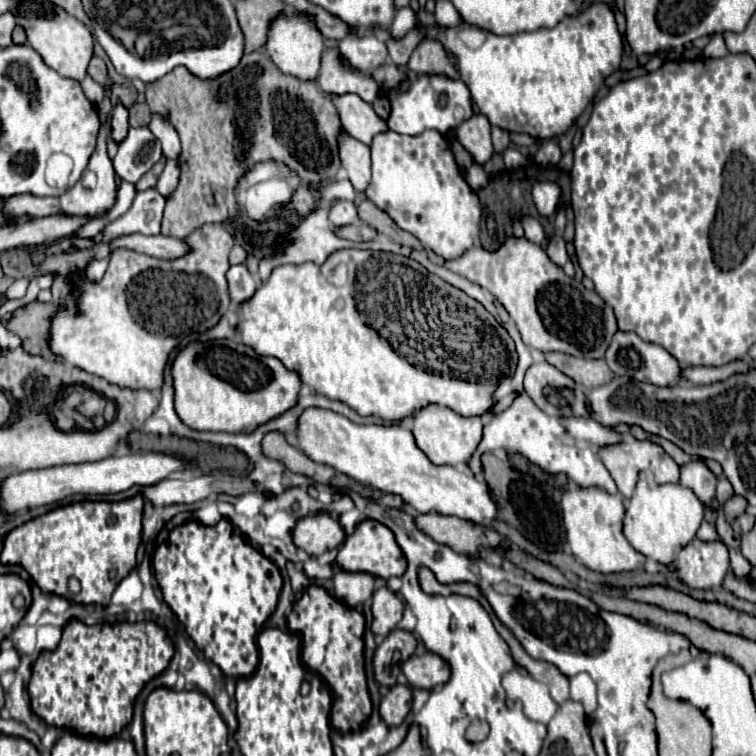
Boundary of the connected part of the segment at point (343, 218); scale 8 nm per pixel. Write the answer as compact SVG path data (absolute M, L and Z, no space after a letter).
M336 200L330 208L330 222L334 226L344 226L344 224L352 224L356 222L356 206L354 202L348 202L348 200Z

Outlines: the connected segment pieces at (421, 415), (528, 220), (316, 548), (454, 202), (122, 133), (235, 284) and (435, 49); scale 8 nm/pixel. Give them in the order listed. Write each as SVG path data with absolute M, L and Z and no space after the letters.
M428 404L410 414L410 420L414 422L414 440L416 446L428 456L430 462L434 464L466 464L476 450L480 438L482 438L482 418L480 416L460 416L450 408L438 406L438 404Z
M522 216L520 222L522 222L522 228L524 228L524 236L526 236L530 242L534 242L534 244L542 244L542 240L544 240L544 230L542 230L540 222L538 222L536 218L532 218L532 216Z
M324 512L300 518L292 532L292 540L308 556L320 556L326 550L340 548L346 540L346 532L336 518Z
M386 130L374 136L370 150L372 180L364 194L384 210L398 228L414 234L444 260L458 258L464 250L474 246L480 236L482 204L478 194L466 184L444 134L440 138L438 130L424 130L418 136L406 136Z
M116 106L110 118L110 132L114 142L122 142L128 134L128 110L124 106Z
M244 264L230 266L230 270L226 272L226 280L228 280L232 304L240 304L240 302L248 300L256 290L256 280L252 278L252 274L248 272L248 268Z
M424 40L412 54L408 68L416 74L448 74L458 78L454 60L444 52L444 48L434 40Z

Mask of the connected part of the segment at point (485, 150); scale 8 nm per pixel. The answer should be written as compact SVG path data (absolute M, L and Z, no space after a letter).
M474 114L472 118L464 120L458 126L456 134L460 144L474 156L478 164L484 164L494 154L494 146L490 138L490 122L484 114Z

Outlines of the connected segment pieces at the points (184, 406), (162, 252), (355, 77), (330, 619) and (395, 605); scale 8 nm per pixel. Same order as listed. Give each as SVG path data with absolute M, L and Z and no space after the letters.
M238 338L212 340L210 344L192 342L176 354L172 362L174 408L188 428L208 432L250 432L296 404L300 378L288 372L280 360L268 356L260 356L258 376L258 354L236 340Z
M126 234L126 236L118 236L112 238L108 242L110 252L118 250L118 248L128 248L134 252L142 252L154 258L180 258L180 254L184 254L184 250L188 250L188 246L184 246L182 240L178 238L168 238L168 236L144 236L144 234Z
M338 48L324 50L318 84L326 94L354 92L366 102L374 102L380 92L374 76L348 64Z
M312 584L296 602L288 616L288 628L298 632L302 638L302 662L316 670L332 694L332 716L330 722L340 732L352 732L362 728L372 712L372 702L366 686L364 672L364 616L344 606L326 588Z
M386 586L378 588L374 592L374 604L372 604L372 614L374 614L372 632L380 636L390 634L402 620L402 612L404 612L404 602L398 598L398 594Z

